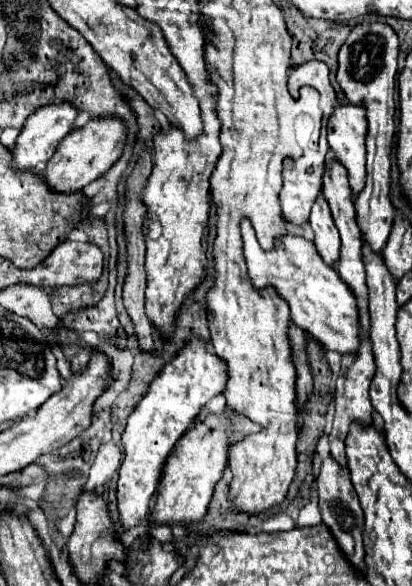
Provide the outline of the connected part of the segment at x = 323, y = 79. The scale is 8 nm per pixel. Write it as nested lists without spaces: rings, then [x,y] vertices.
[[[311,60],[299,66],[291,68],[289,74],[289,93],[293,98],[299,98],[299,88],[301,86],[313,86],[321,94],[321,110],[323,110],[323,120],[327,122],[329,114],[335,108],[335,90],[329,82],[329,68],[327,64],[319,60]]]

